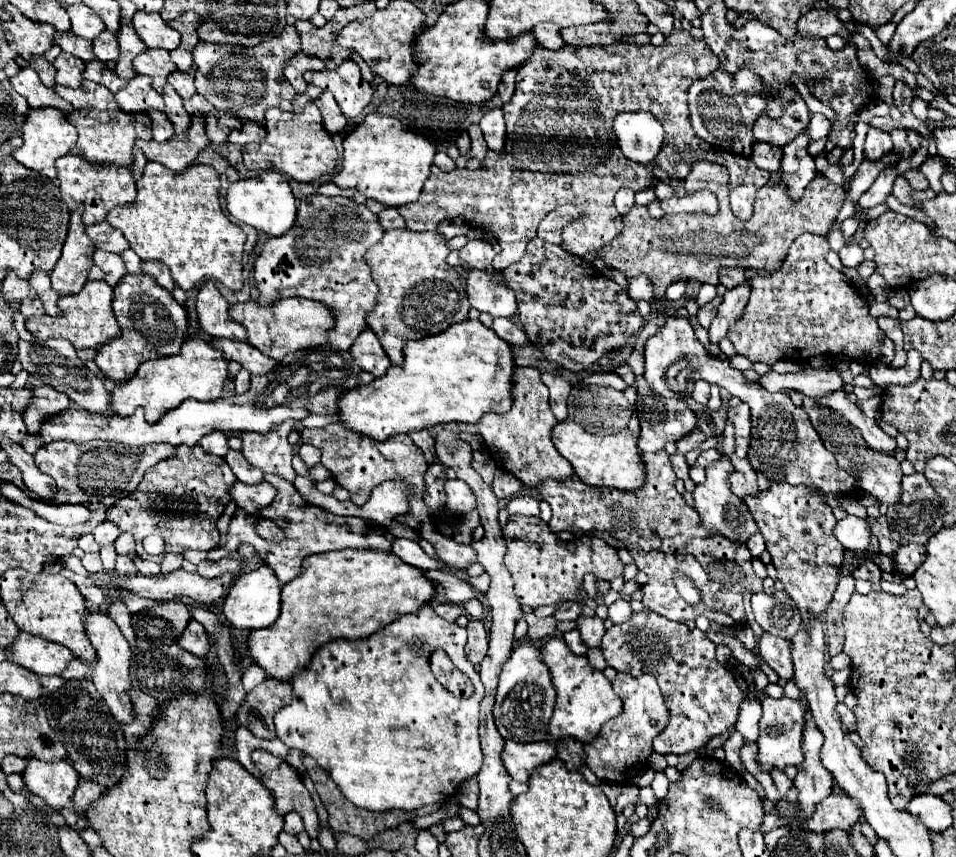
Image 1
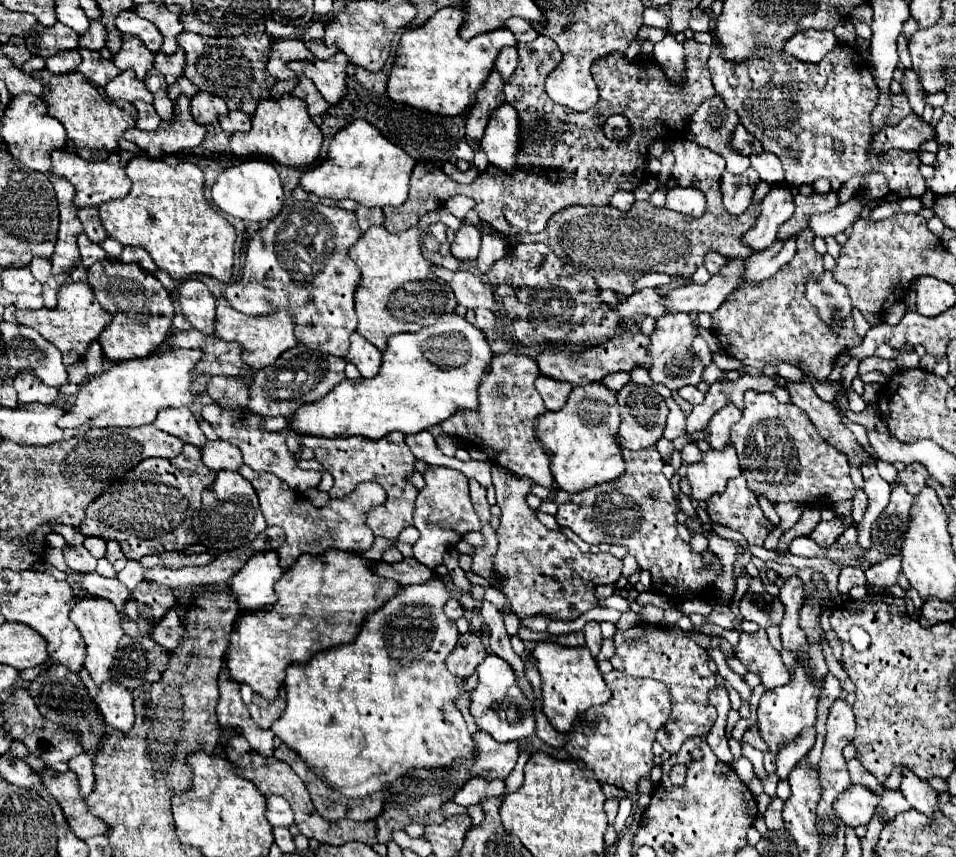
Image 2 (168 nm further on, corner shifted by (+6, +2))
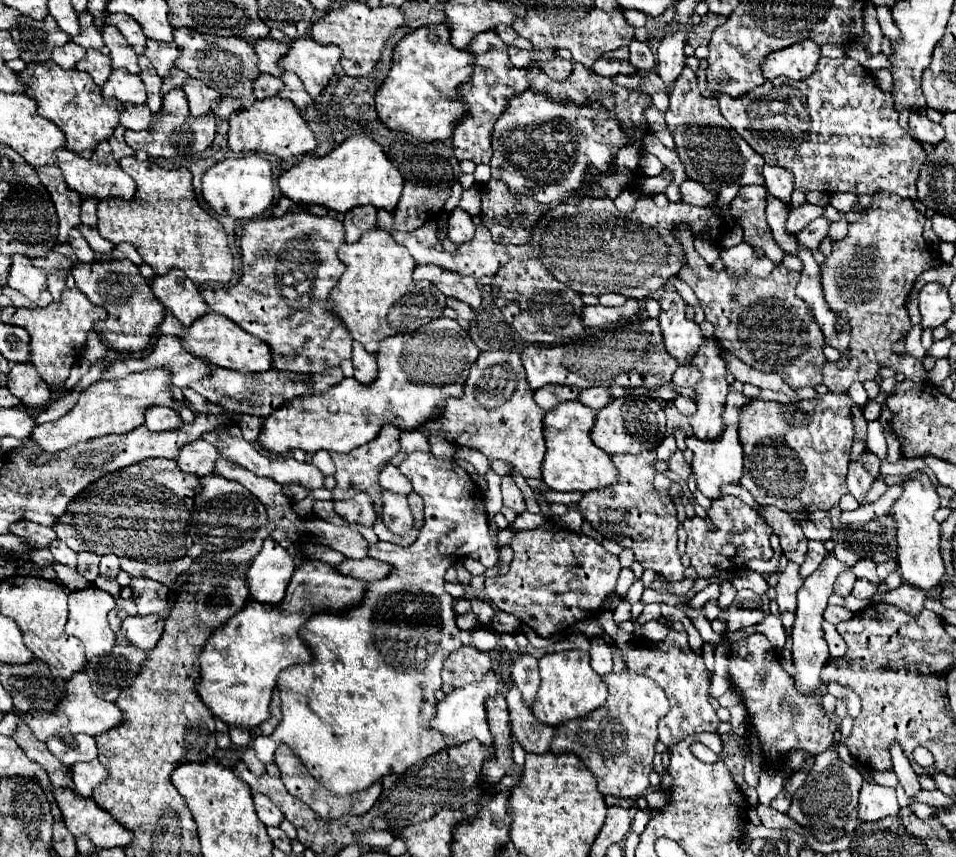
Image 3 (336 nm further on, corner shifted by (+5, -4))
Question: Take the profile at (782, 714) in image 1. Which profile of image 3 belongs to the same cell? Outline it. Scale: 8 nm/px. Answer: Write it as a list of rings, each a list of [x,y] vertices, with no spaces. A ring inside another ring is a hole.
[[[828,553],[824,561],[818,565],[818,569],[804,579],[802,589],[798,591],[798,609],[796,619],[792,625],[792,663],[796,667],[796,691],[802,695],[810,695],[820,687],[820,671],[828,661],[828,645],[824,641],[822,633],[822,615],[828,605],[828,597],[832,595],[832,585],[836,581],[836,575],[846,571],[848,567],[834,557],[834,553]]]

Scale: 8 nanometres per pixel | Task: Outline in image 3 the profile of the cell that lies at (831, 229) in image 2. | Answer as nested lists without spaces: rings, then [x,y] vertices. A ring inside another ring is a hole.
[[[818,217],[814,221],[810,221],[800,233],[798,233],[798,243],[808,247],[808,249],[818,249],[820,241],[826,237],[826,229],[828,229],[830,221],[826,217]]]

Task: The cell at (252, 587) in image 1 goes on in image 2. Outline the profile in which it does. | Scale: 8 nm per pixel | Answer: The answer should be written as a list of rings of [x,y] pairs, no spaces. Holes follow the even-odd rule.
[[[259,551],[249,563],[231,579],[229,591],[245,611],[271,607],[275,603],[275,581],[283,575],[275,551]]]

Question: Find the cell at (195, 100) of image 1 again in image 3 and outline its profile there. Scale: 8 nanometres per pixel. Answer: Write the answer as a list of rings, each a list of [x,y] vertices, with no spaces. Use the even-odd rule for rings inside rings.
[[[173,67],[171,70],[174,72],[169,77],[166,77],[164,83],[162,83],[162,95],[166,95],[170,89],[182,88],[184,81],[188,78],[188,75],[183,70],[176,67]]]

